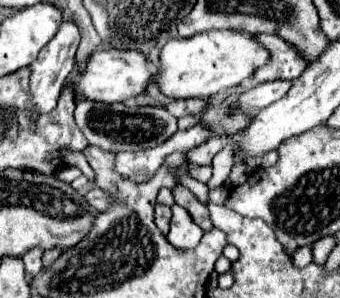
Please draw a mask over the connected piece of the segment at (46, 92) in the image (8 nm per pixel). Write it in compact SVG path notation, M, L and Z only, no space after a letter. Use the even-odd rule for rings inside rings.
M62 22L58 34L40 50L36 62L32 62L32 76L30 76L30 104L38 112L50 112L56 108L60 90L66 84L68 74L74 70L74 54L80 44L80 30L76 30L74 22Z

